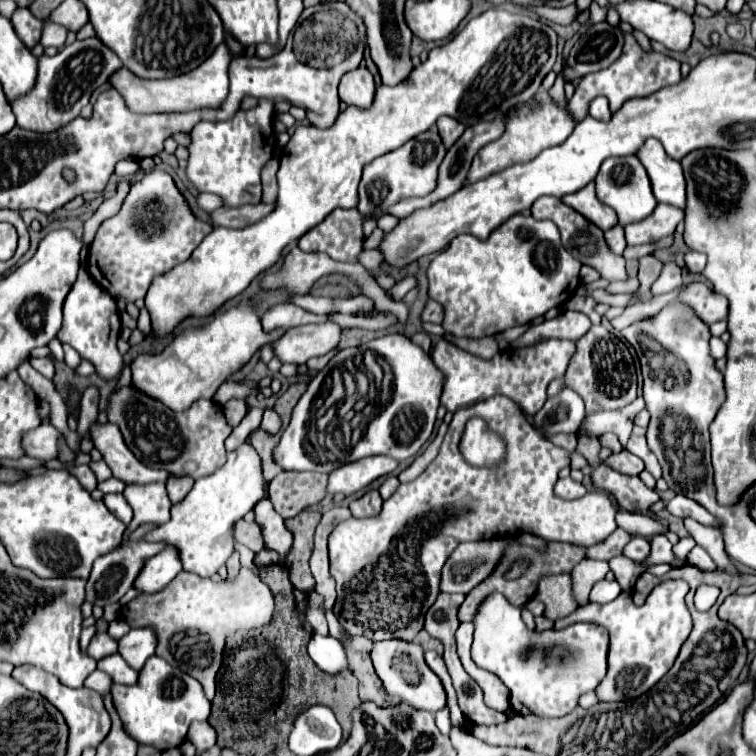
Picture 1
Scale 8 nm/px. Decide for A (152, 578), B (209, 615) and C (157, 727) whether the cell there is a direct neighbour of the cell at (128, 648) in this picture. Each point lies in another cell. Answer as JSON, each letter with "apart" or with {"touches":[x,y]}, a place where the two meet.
{"A":"apart","B":{"touches":[155,633]},"C":{"touches":[145,661]}}

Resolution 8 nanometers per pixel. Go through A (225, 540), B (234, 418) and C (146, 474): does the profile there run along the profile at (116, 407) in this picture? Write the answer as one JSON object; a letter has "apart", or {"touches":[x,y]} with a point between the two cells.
{"A":{"touches":[215,470]},"B":{"touches":[226,417]},"C":{"touches":[135,455]}}

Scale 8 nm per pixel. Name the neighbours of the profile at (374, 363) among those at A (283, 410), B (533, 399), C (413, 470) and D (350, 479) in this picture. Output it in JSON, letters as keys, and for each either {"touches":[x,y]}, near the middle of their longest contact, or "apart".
{"A":{"touches":[293,407]},"B":{"touches":[443,375]},"C":{"touches":[417,452]},"D":{"touches":[366,457]}}

